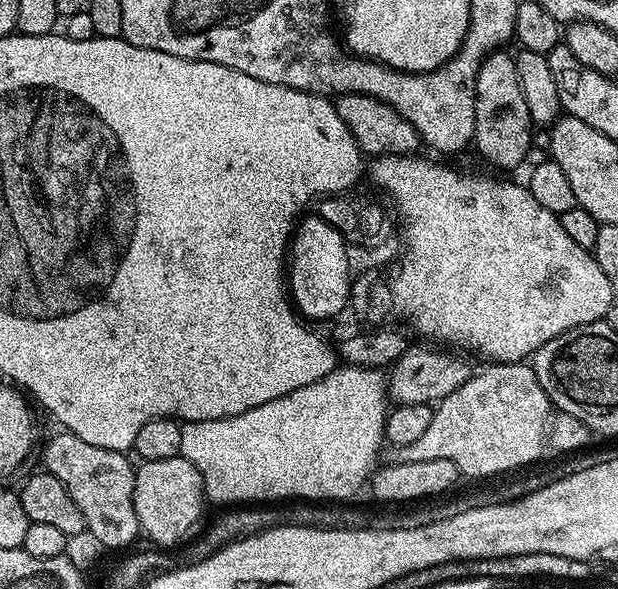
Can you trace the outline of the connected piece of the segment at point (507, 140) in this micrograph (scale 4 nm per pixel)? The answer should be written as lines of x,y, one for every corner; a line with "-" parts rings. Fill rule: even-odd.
500,49
485,57
477,73
475,86
475,137
476,147
495,167
519,167
531,147
533,124
521,93
521,77
517,77
515,55

